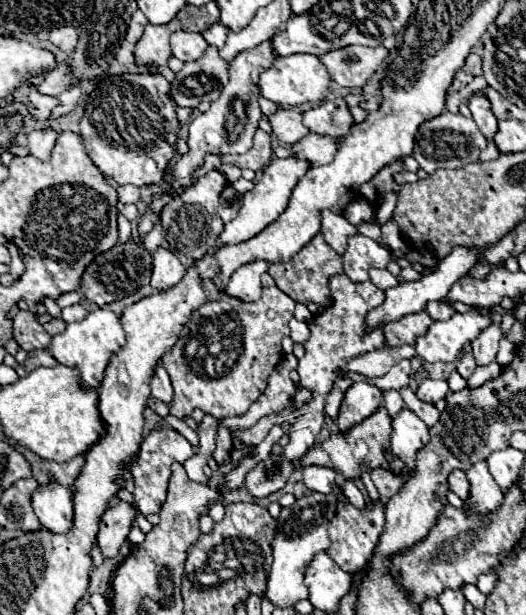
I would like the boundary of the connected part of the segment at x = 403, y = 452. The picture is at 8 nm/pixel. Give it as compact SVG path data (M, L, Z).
M410 409L400 411L394 417L392 427L394 431L392 431L390 453L404 463L404 469L400 475L408 477L408 473L414 473L416 469L416 453L430 441L428 427Z

